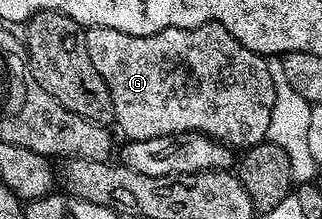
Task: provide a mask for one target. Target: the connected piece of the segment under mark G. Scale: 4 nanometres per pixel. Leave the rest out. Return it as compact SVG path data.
M92 25L86 29L86 46L88 59L92 59L92 67L100 71L100 79L110 88L114 100L114 121L122 128L123 138L131 141L140 139L156 139L157 137L175 137L178 133L206 133L223 145L229 145L238 151L245 151L252 145L260 145L267 140L268 119L272 119L272 103L276 99L276 91L272 83L272 75L268 75L268 63L263 54L252 51L233 37L223 25L201 25L195 29L165 29L152 35L128 35L124 31L116 31L112 27Z

